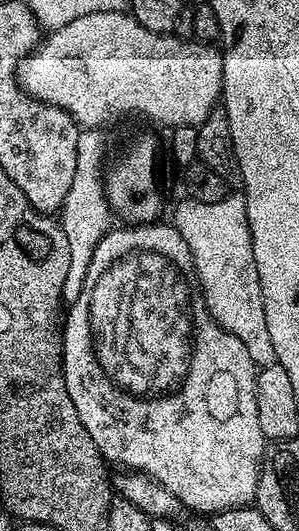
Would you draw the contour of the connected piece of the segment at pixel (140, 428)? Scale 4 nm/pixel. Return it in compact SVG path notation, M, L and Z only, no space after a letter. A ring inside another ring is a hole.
M151 222L148 224L131 224L111 227L105 236L98 239L98 244L89 253L90 260L86 264L86 276L80 281L82 293L74 300L70 313L65 313L62 328L62 377L66 383L72 404L80 414L80 422L84 422L84 430L96 442L100 454L107 465L123 464L123 469L149 476L151 480L163 484L169 492L176 494L183 509L194 514L217 514L229 508L244 508L254 500L258 489L258 475L262 469L262 455L266 452L267 438L260 430L260 418L256 414L256 366L248 354L248 346L236 338L236 334L228 334L214 320L213 314L206 309L206 299L202 297L194 274L192 254L188 250L188 242L173 223Z

